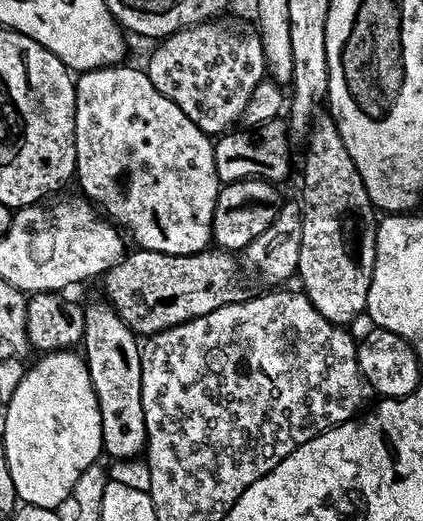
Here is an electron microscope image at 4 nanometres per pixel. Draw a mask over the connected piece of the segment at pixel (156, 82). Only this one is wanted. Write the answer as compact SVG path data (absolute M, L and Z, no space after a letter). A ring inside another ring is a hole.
M227 18L182 28L172 36L162 37L145 63L149 82L169 102L174 102L193 126L212 138L226 133L234 125L231 123L244 115L249 98L265 78L266 71L263 43L258 35L251 31L243 36L233 21L223 19Z

